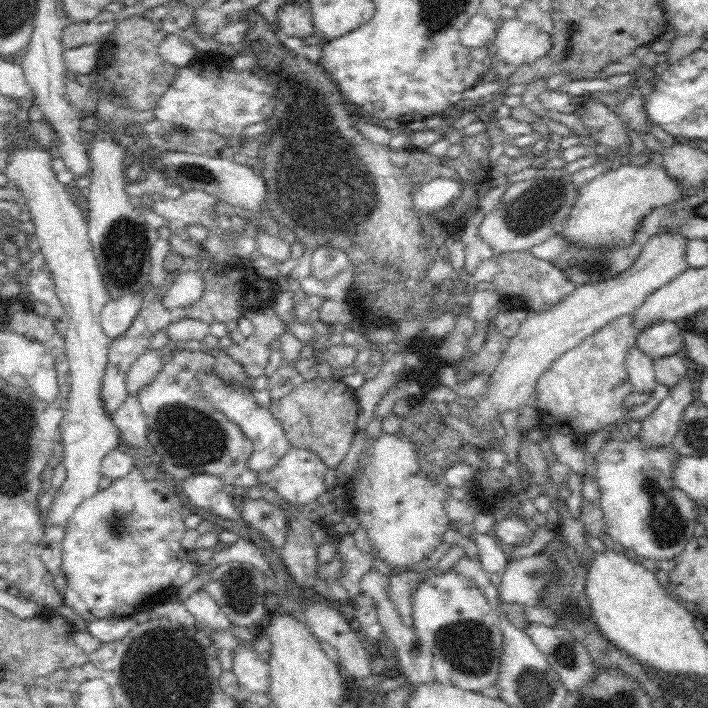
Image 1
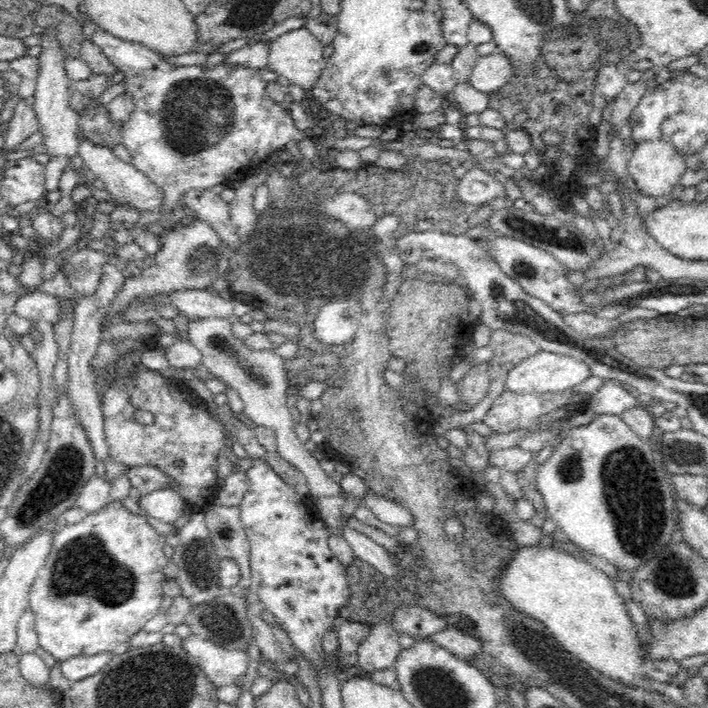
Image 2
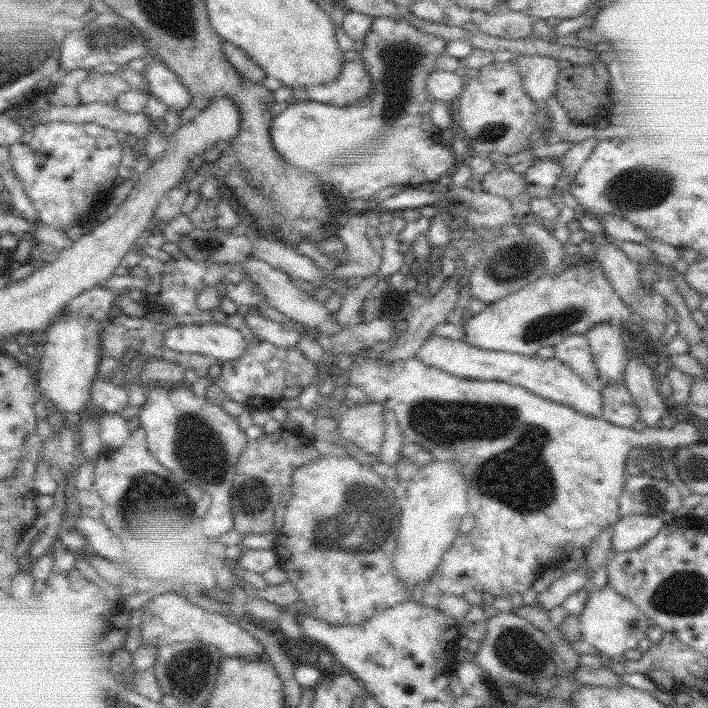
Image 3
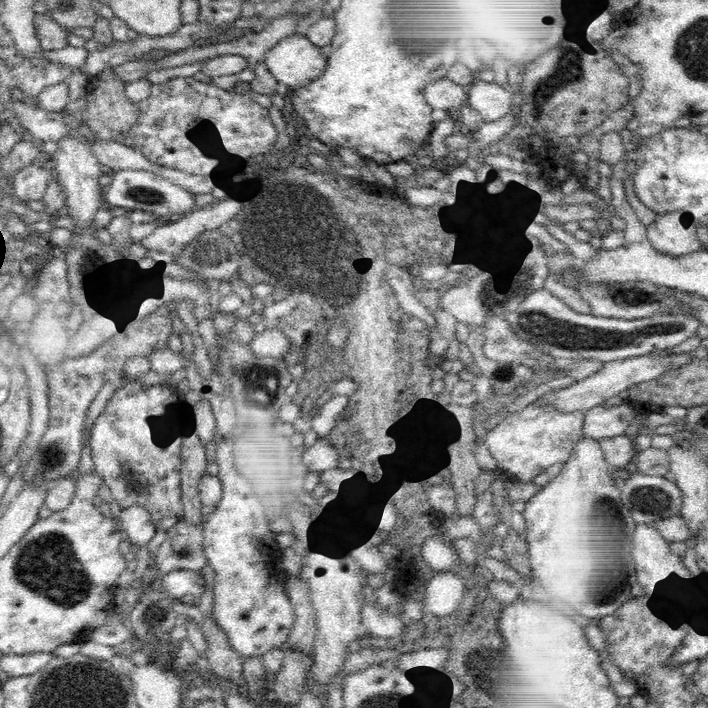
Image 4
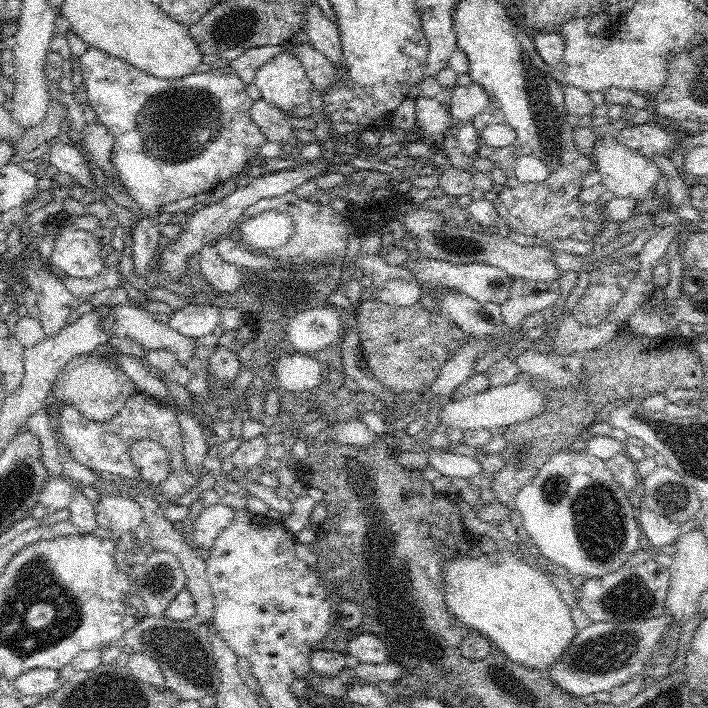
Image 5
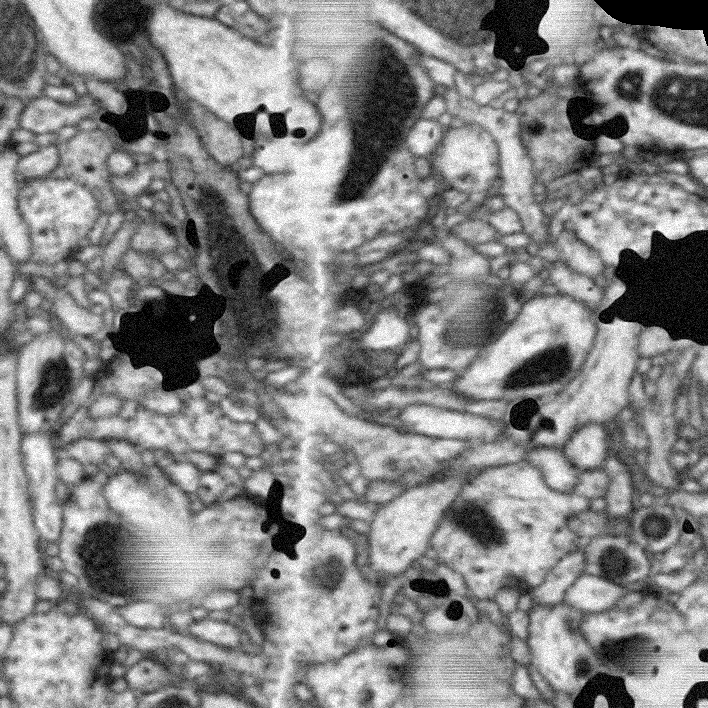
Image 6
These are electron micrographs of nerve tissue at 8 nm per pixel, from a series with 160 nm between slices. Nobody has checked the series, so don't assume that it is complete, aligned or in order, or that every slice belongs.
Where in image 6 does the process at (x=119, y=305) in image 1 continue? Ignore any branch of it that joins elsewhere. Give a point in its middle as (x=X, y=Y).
(x=39, y=456)

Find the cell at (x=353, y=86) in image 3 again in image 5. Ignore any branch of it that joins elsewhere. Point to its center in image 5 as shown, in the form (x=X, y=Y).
(x=283, y=80)

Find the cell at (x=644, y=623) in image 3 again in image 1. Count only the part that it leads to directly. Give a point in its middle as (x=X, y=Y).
(x=647, y=514)

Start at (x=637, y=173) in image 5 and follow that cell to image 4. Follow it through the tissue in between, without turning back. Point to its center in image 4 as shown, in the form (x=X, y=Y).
(x=675, y=235)

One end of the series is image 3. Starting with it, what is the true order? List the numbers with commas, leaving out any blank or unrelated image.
3, 6, 1, 4, 2, 5

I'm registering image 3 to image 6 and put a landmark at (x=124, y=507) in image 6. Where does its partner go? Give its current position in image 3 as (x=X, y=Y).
(x=163, y=448)

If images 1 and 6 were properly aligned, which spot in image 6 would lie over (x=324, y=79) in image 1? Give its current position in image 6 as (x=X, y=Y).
(x=256, y=220)

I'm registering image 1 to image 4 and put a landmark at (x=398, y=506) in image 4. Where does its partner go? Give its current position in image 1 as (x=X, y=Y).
(x=452, y=440)

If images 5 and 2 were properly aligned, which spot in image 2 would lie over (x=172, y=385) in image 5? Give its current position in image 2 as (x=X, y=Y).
(x=192, y=369)

